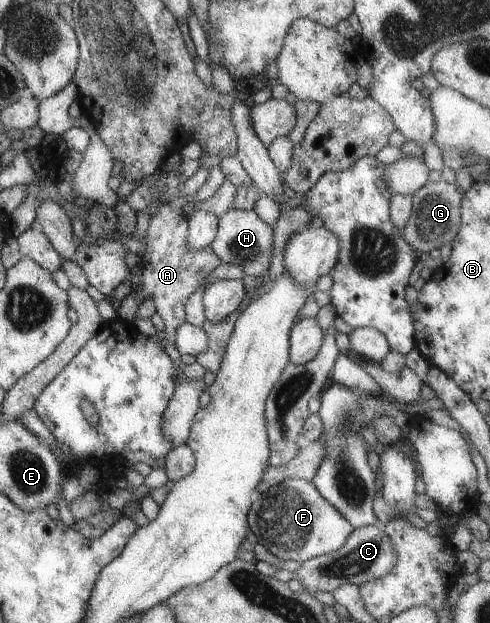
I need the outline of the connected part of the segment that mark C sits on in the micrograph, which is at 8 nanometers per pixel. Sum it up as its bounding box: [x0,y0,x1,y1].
[294,525,396,594]

